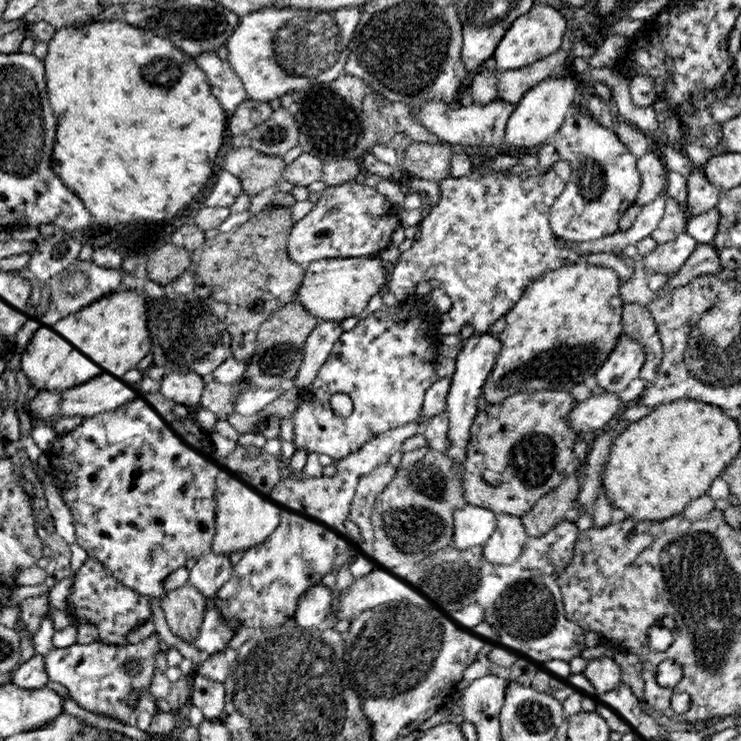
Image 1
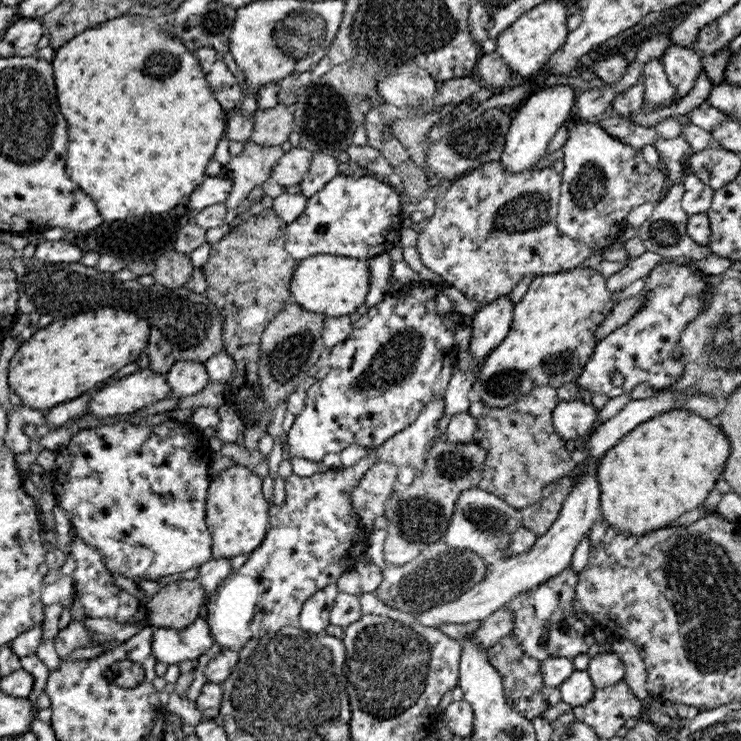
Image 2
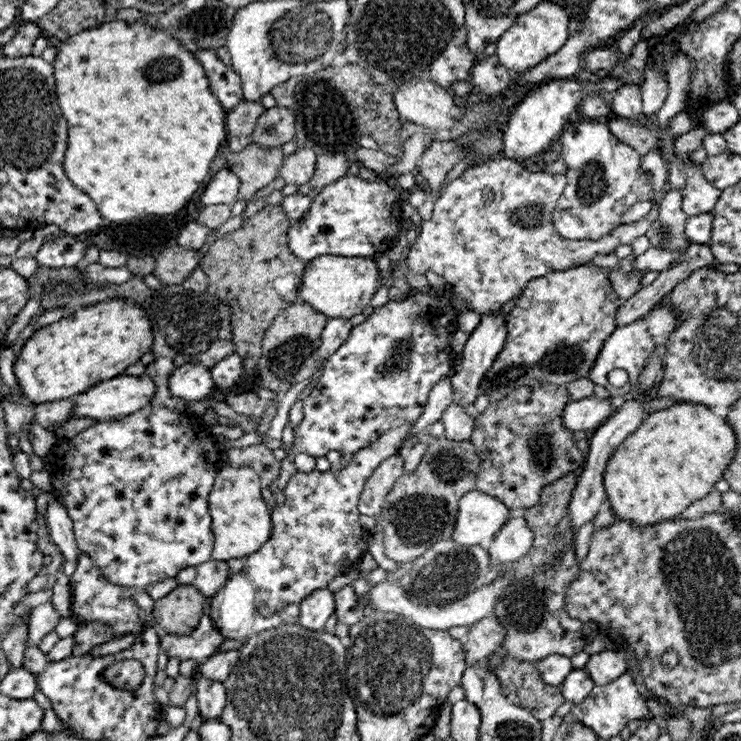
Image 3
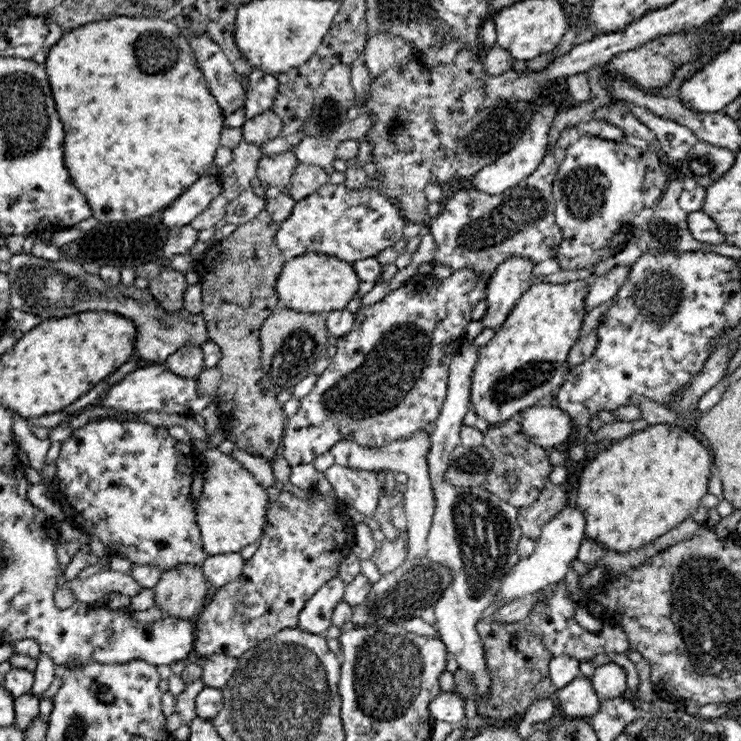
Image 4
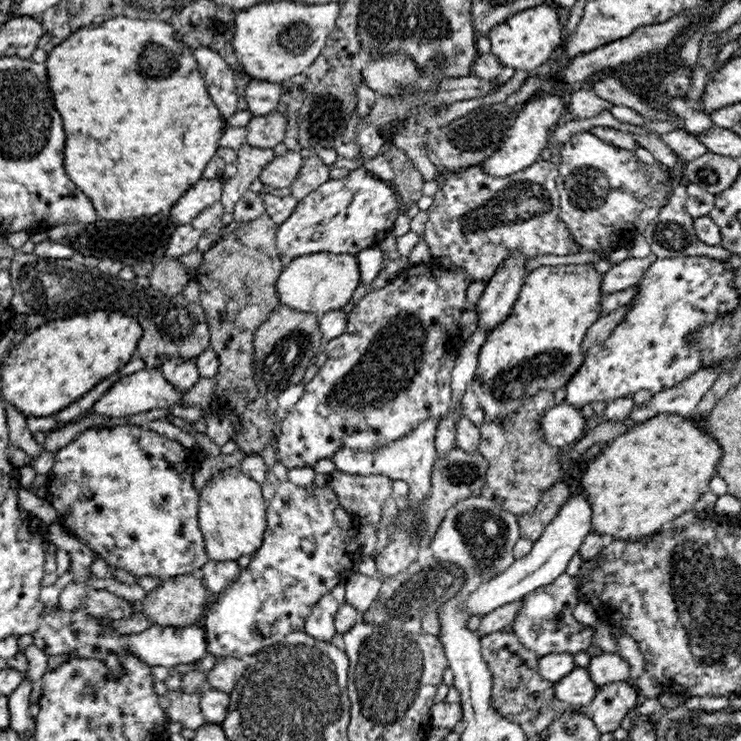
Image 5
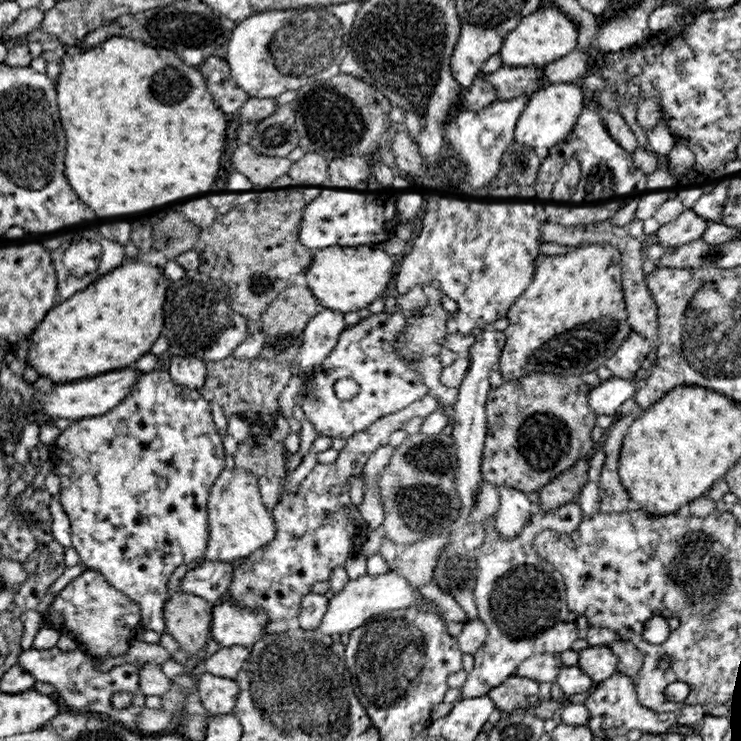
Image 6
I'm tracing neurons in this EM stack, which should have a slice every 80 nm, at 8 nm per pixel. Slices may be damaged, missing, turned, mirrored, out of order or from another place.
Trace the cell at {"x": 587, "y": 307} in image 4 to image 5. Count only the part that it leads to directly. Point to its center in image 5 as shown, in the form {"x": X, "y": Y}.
{"x": 623, "y": 276}

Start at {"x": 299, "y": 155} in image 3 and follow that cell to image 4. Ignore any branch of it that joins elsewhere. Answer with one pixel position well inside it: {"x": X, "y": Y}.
{"x": 279, "y": 171}

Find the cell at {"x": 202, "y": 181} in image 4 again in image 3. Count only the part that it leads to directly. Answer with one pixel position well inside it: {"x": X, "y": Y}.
{"x": 223, "y": 190}

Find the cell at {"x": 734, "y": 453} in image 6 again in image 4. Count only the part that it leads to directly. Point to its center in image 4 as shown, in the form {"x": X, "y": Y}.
{"x": 646, "y": 483}

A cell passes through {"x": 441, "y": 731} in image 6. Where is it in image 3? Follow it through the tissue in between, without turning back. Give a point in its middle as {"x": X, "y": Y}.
{"x": 465, "y": 716}

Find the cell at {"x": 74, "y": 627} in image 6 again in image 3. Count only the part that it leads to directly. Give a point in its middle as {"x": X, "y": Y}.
{"x": 94, "y": 598}

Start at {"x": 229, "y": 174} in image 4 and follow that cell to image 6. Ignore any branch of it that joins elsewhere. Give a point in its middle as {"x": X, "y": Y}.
{"x": 264, "y": 170}

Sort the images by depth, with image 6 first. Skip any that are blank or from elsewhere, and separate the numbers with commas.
6, 1, 3, 2, 5, 4

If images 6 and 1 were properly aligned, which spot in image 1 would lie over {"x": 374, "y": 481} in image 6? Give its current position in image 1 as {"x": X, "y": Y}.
{"x": 366, "y": 502}

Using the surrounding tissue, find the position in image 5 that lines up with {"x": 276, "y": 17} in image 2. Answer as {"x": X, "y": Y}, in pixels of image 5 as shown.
{"x": 276, "y": 22}

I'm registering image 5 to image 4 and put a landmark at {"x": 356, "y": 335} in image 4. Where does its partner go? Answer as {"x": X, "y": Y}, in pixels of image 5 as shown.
{"x": 351, "y": 331}

